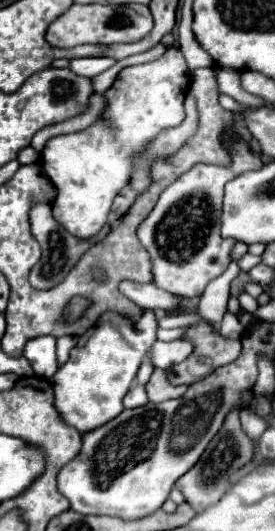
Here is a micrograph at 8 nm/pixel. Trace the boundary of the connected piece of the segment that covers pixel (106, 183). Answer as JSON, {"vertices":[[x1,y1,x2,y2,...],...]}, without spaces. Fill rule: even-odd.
{"vertices":[[168,47,166,53,152,61,142,65,126,67,120,71,116,83,104,93,110,105,110,113,104,115,104,121,96,123,92,129,86,129,84,133,76,135,64,135,54,137,48,141,48,145,42,151,42,173,50,177,54,187,58,189,58,195,52,203,52,211,56,221,68,229,74,237,88,239,96,235,102,225,106,223,112,199,118,195,118,191,128,183,132,173,132,157,140,153,162,129,174,127,184,119,184,100,188,91,188,67,178,47]]}

